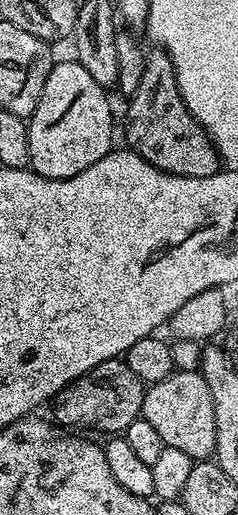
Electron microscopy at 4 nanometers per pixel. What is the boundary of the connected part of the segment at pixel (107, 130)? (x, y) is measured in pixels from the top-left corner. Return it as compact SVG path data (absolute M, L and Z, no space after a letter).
M57 60L53 64L50 75L46 75L46 87L42 87L42 99L38 99L38 107L34 107L32 116L27 118L32 172L52 181L65 181L86 171L86 167L94 167L102 155L112 152L112 105L104 93L107 93L105 86L99 85L80 61Z

